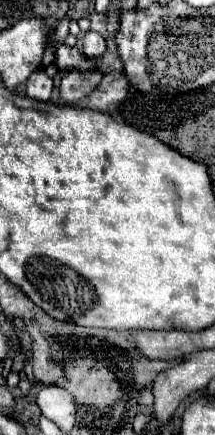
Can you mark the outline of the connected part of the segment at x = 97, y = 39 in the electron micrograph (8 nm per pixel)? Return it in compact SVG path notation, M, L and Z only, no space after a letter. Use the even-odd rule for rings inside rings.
M87 17L79 19L79 27L85 33L85 37L83 37L83 53L87 57L91 57L91 59L101 57L105 53L105 39L99 33L89 29L89 19Z

